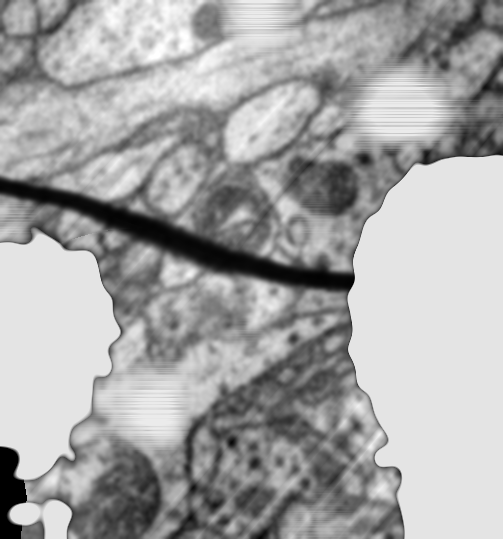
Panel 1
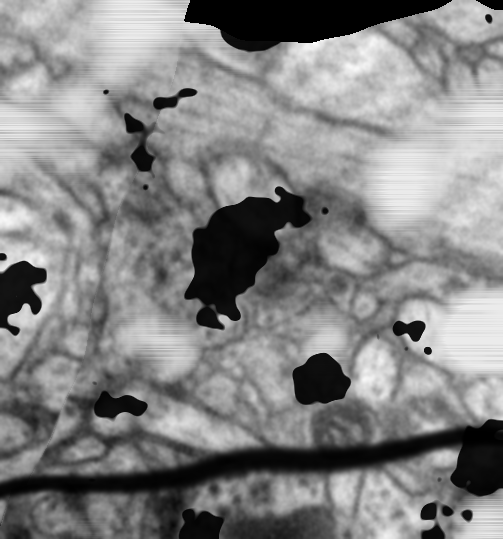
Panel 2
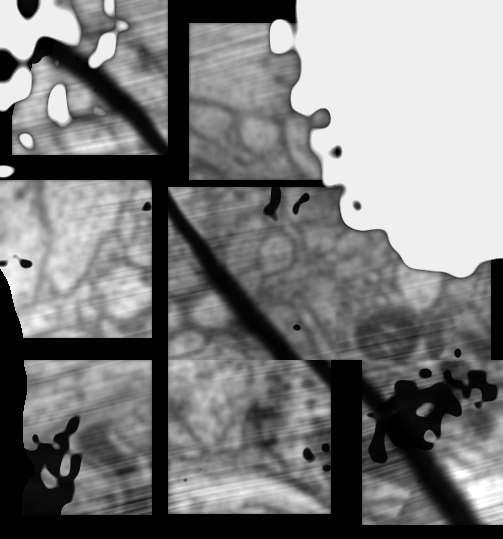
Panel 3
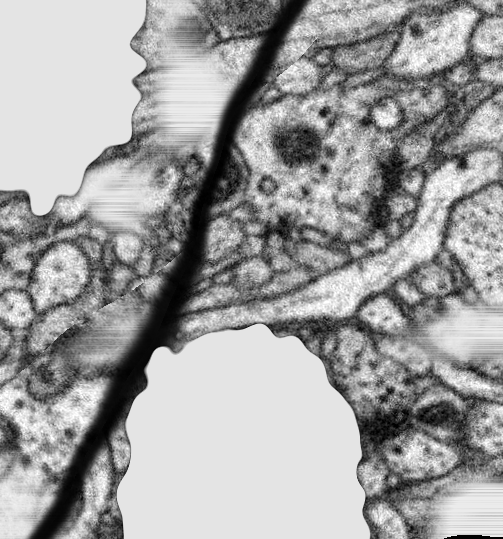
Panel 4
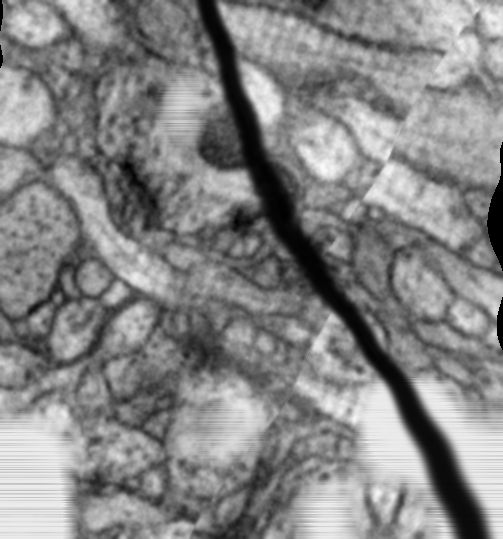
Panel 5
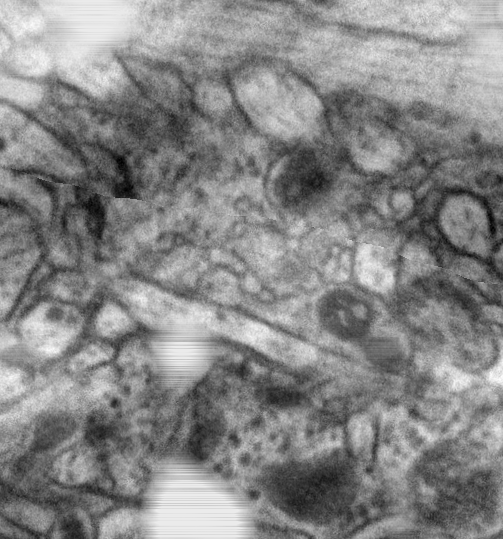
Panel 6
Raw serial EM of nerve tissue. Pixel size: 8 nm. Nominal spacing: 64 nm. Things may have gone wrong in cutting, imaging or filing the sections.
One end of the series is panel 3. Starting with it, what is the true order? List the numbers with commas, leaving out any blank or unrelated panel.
3, 2, 6, 4, 1, 5

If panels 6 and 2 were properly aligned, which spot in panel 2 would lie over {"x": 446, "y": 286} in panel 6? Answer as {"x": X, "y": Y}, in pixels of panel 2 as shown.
{"x": 442, "y": 408}

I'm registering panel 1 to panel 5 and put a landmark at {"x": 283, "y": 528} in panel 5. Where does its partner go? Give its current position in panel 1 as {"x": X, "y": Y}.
{"x": 288, "y": 498}

